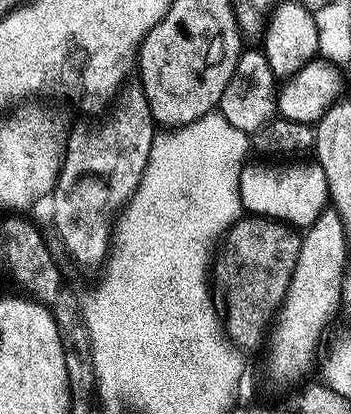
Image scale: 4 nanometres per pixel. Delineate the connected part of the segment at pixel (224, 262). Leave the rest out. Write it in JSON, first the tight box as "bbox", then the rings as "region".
{"bbox":[213,217,302,349],"region":[[[240,217],[228,229],[213,265],[213,279],[223,286],[225,326],[239,348],[248,349],[264,342],[289,289],[302,244],[300,232],[278,219]]]}

